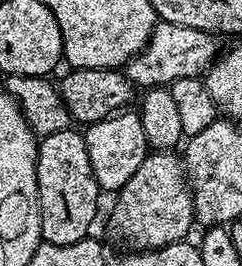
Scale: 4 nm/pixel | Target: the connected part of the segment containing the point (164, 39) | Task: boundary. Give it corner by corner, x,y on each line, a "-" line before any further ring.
159,22
152,30
152,38
144,46
142,52
138,52
124,65
124,73
139,89
160,88
176,83
180,78
201,77
209,72
210,67
220,55
218,48
219,37
212,32
204,30
192,30
192,26
176,26
172,22

